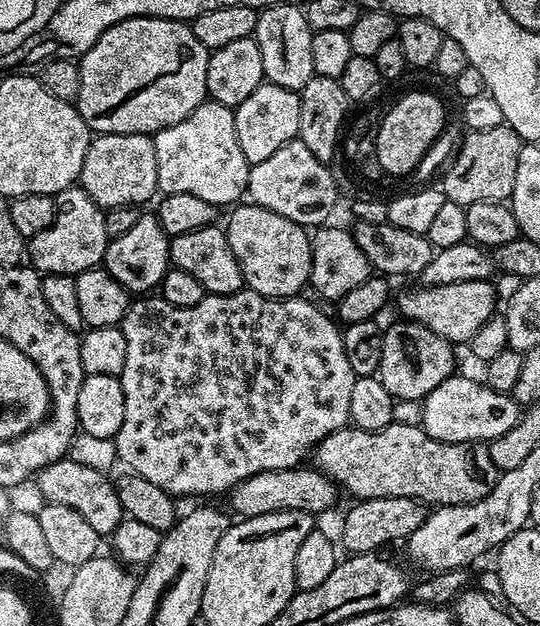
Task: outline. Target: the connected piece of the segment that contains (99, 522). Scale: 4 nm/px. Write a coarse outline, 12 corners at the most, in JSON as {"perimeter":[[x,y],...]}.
{"perimeter":[[64,458],[33,477],[100,537],[125,519],[107,472]]}

